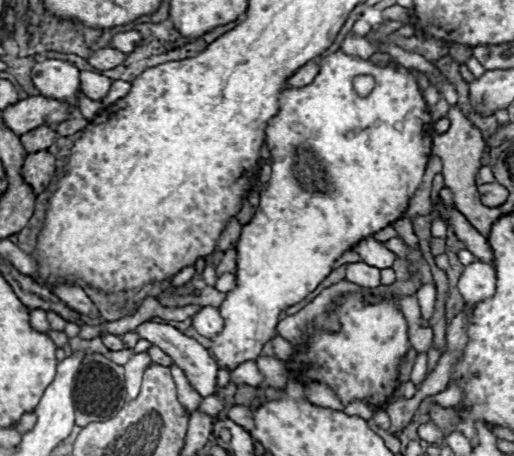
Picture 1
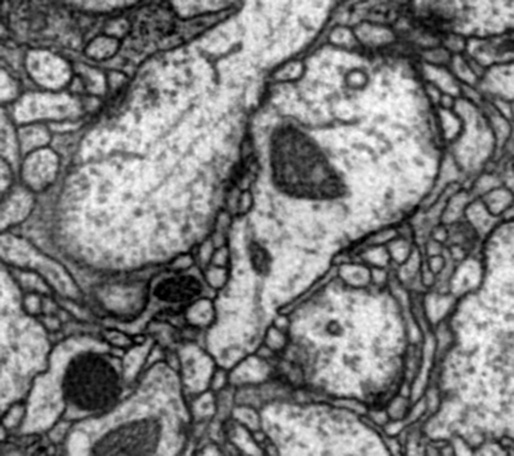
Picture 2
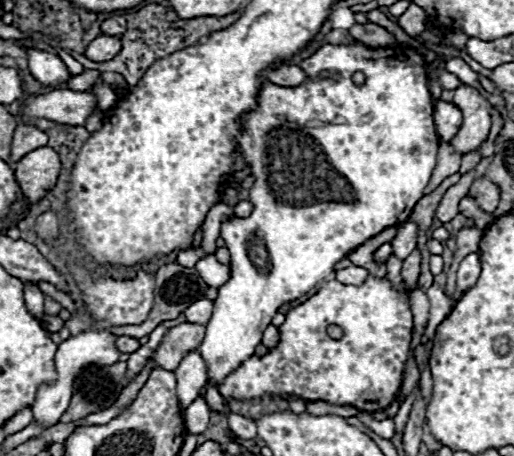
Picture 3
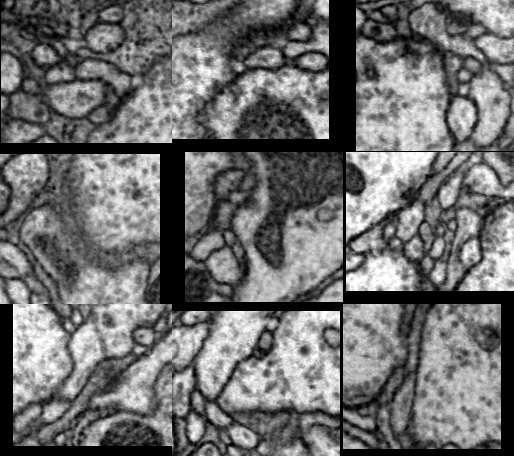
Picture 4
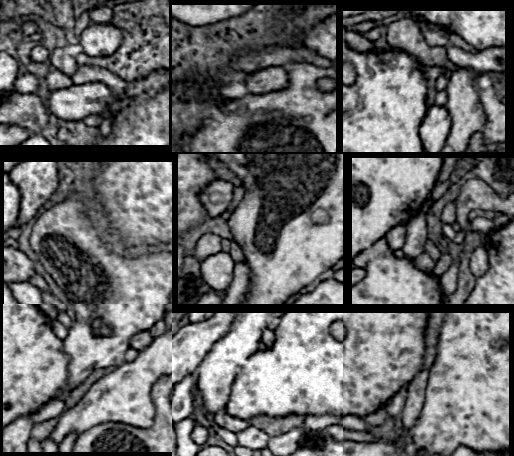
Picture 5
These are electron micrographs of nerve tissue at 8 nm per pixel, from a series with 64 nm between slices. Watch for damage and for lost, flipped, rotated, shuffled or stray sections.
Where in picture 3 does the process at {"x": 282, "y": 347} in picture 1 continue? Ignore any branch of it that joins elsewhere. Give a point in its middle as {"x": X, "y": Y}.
{"x": 271, "y": 340}

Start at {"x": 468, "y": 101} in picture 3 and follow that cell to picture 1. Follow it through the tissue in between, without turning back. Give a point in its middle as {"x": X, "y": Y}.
{"x": 461, "y": 149}

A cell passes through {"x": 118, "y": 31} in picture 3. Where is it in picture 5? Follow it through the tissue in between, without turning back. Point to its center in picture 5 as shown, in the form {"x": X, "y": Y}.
{"x": 99, "y": 16}

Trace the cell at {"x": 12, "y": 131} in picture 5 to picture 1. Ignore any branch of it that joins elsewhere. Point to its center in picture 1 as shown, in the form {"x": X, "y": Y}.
{"x": 38, "y": 140}

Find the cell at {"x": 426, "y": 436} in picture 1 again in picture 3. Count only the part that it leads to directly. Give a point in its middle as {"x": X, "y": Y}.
{"x": 489, "y": 362}

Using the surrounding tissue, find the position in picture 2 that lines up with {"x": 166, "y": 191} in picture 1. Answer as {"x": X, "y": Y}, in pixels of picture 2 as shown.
{"x": 165, "y": 192}

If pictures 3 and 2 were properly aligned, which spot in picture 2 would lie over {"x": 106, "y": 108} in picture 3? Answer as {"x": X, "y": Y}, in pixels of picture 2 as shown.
{"x": 105, "y": 106}

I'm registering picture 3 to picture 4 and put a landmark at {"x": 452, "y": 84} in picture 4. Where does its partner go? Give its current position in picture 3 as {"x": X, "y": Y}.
{"x": 439, "y": 85}

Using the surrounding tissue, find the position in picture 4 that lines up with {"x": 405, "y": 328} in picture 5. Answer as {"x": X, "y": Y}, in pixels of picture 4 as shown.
{"x": 393, "y": 320}

